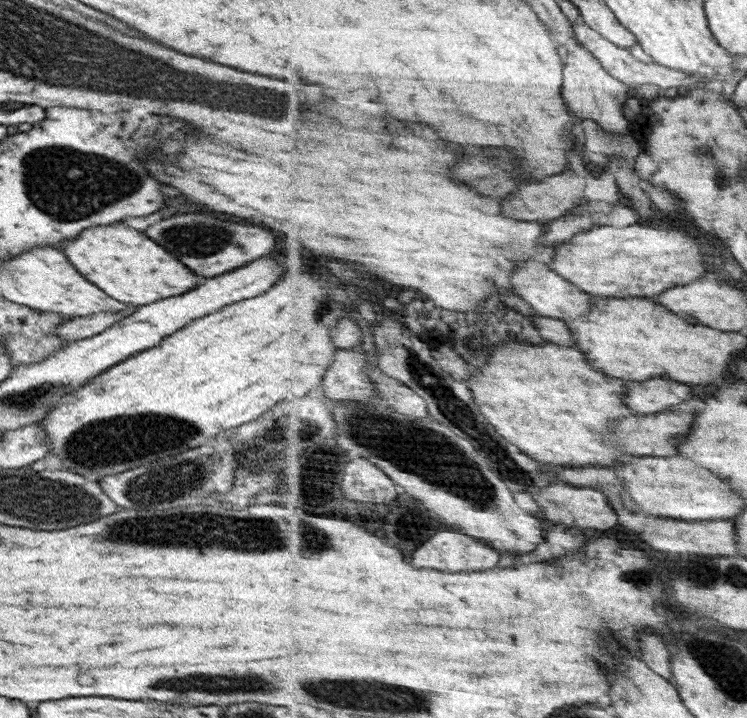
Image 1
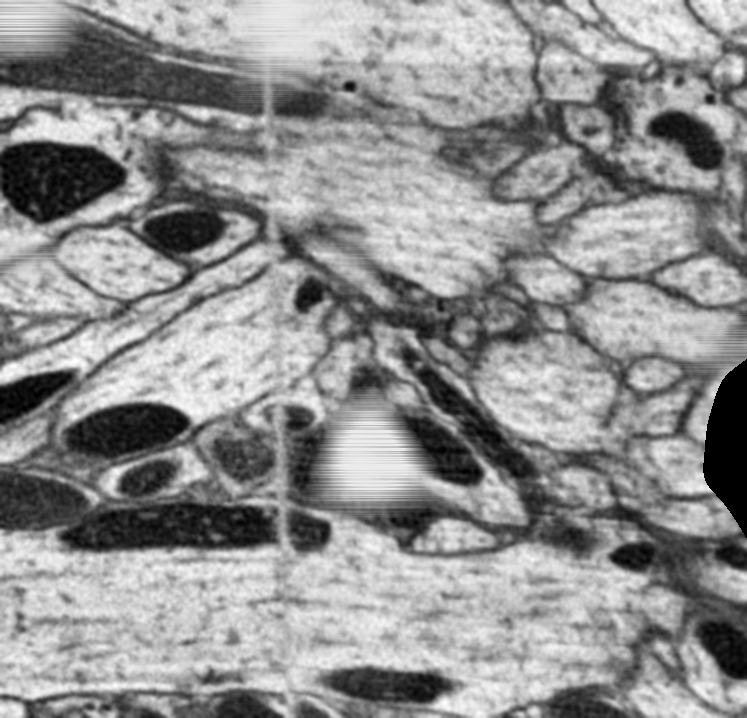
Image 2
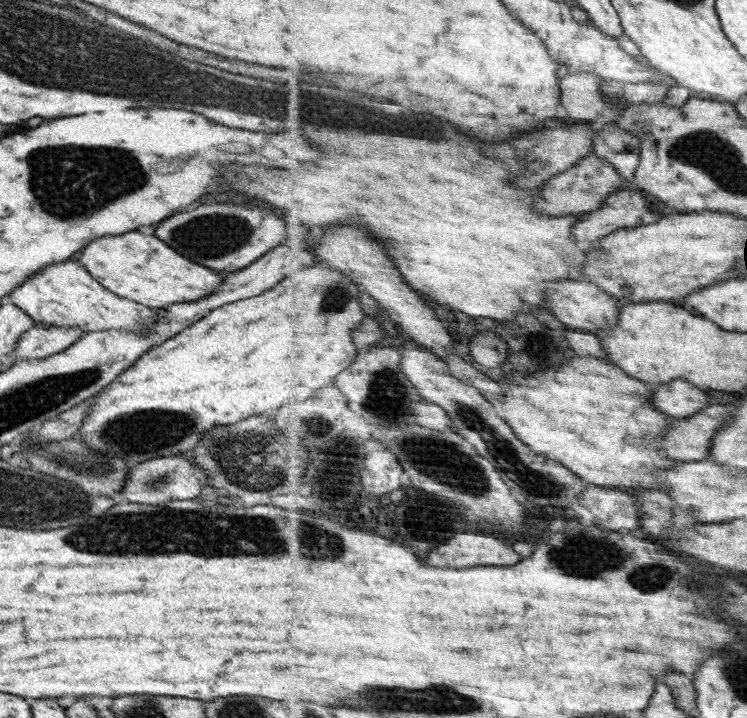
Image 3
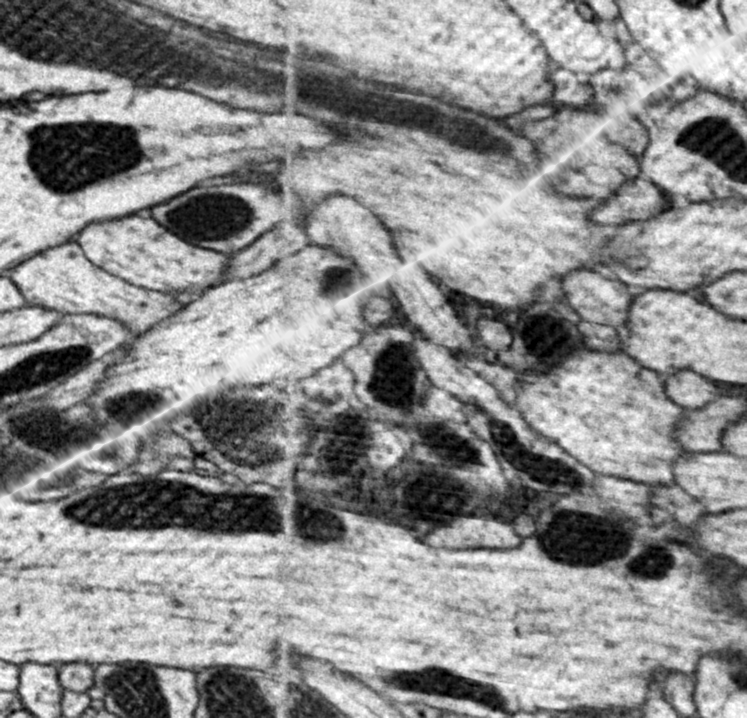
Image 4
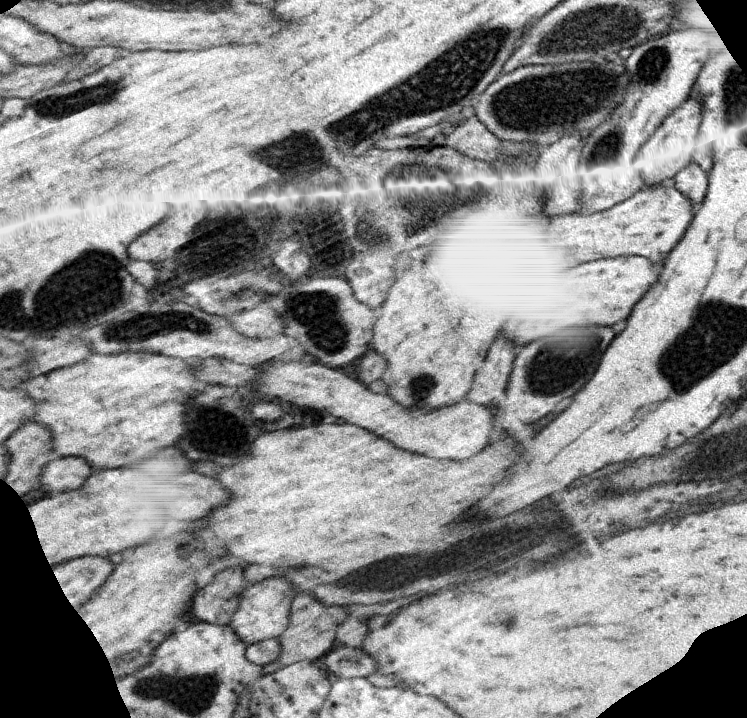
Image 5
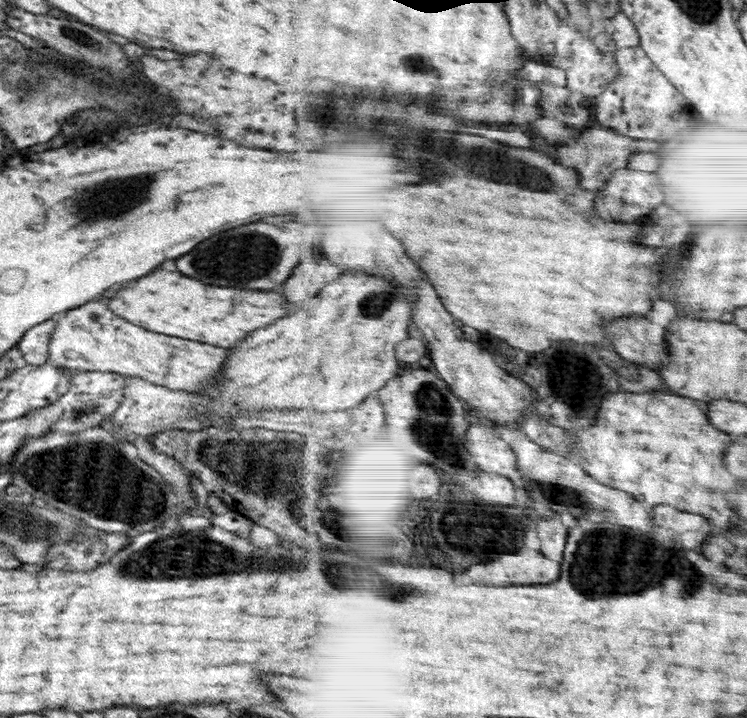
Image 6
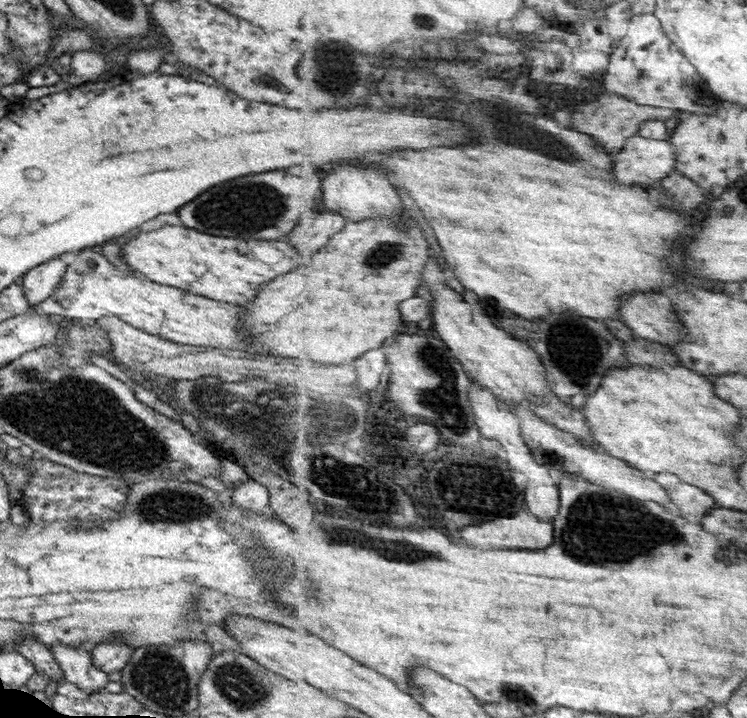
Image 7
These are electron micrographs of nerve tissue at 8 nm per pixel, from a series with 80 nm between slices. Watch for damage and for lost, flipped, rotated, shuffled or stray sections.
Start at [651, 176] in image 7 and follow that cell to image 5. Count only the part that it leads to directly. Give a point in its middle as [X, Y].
[262, 613]

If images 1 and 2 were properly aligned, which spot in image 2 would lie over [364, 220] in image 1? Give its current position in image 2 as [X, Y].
[343, 208]

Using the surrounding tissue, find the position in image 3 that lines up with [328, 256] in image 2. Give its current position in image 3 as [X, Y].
[348, 267]

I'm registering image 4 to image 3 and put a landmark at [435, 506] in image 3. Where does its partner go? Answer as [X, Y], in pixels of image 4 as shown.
[431, 487]

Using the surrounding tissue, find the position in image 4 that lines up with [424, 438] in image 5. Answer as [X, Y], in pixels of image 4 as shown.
[372, 229]

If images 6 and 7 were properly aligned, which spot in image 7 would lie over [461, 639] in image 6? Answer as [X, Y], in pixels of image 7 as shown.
[446, 600]

